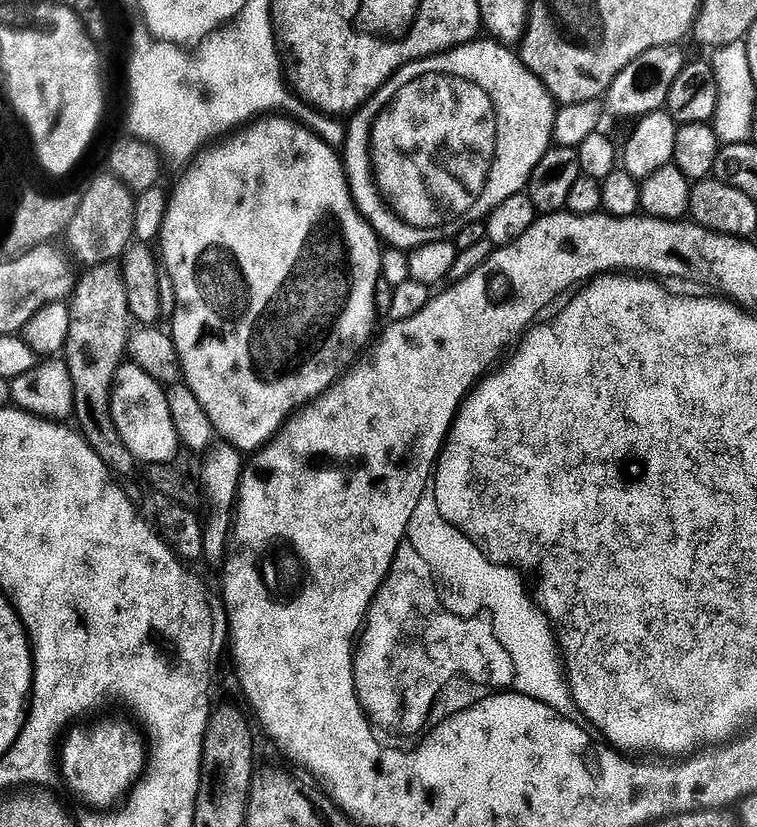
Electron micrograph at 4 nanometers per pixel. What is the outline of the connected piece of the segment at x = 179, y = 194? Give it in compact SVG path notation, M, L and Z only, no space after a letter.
M260 118L248 127L245 127L239 134L232 134L227 137L219 146L211 147L209 150L202 152L191 164L183 169L184 177L176 184L172 196L167 197L168 208L164 211L164 224L160 228L158 237L158 245L160 244L160 252L158 248L158 256L162 261L163 271L170 278L170 282L174 286L174 294L176 295L176 303L178 310L170 317L170 335L176 343L178 350L178 358L180 359L180 370L182 373L183 383L188 385L188 389L194 394L194 398L198 398L198 402L202 402L202 410L206 410L206 418L210 418L212 429L215 430L217 437L223 443L230 444L241 454L255 454L259 452L269 441L275 439L279 435L281 428L288 423L301 409L308 407L312 401L320 397L325 390L332 387L349 368L353 367L361 359L364 347L373 339L372 327L376 324L376 283L381 283L381 255L382 246L378 241L375 232L361 215L356 205L353 204L352 195L349 192L348 178L345 175L345 166L341 157L338 155L331 143L327 140L320 139L311 129L305 128L303 124L295 122L290 118Z

